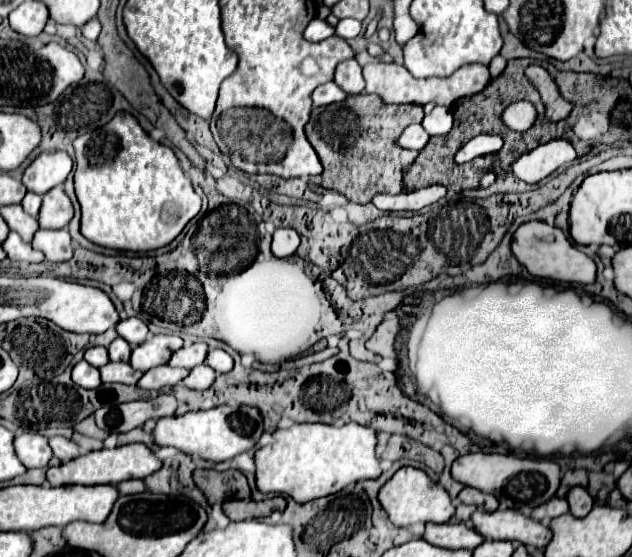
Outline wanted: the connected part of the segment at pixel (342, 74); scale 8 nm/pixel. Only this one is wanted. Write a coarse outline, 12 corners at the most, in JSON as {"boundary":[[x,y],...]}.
{"boundary":[[356,59],[336,67],[336,83],[350,95],[364,91]]}

